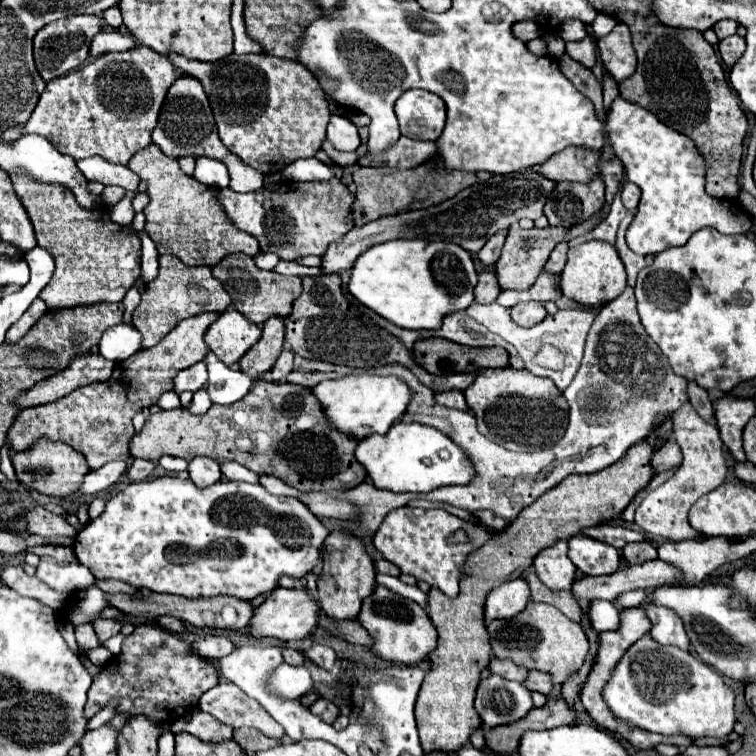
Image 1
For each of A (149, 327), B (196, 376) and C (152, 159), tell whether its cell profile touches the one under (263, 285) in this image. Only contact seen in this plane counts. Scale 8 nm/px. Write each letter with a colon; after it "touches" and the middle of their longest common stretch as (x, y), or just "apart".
A: touches (222, 285)
B: apart
C: touches (230, 254)

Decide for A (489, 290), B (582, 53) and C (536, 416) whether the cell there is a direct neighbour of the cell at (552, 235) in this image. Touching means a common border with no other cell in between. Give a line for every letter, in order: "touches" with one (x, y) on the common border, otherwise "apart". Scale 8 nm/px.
A: touches (497, 278)
B: apart
C: apart

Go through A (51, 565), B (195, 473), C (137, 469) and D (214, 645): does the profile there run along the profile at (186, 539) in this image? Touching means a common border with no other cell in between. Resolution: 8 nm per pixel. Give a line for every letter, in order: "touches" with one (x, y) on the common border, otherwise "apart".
A: touches (86, 567)
B: touches (205, 487)
C: touches (138, 481)
D: apart

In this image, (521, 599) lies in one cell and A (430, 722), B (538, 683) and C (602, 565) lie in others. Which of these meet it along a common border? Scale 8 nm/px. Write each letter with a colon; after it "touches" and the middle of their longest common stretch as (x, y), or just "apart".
A: touches (491, 590)
B: apart
C: apart

